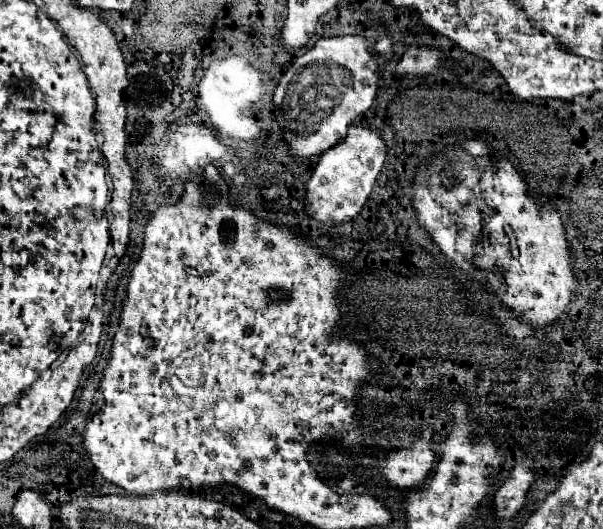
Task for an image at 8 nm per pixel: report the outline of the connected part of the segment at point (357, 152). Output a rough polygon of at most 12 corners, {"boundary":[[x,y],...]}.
{"boundary":[[351,124],[307,186],[307,214],[355,218],[383,168],[379,132]]}

